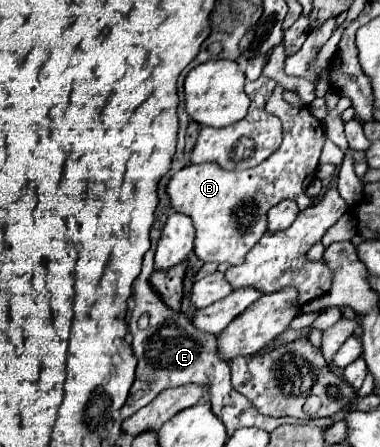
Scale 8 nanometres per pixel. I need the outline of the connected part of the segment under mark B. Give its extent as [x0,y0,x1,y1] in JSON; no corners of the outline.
[166,85,326,265]

